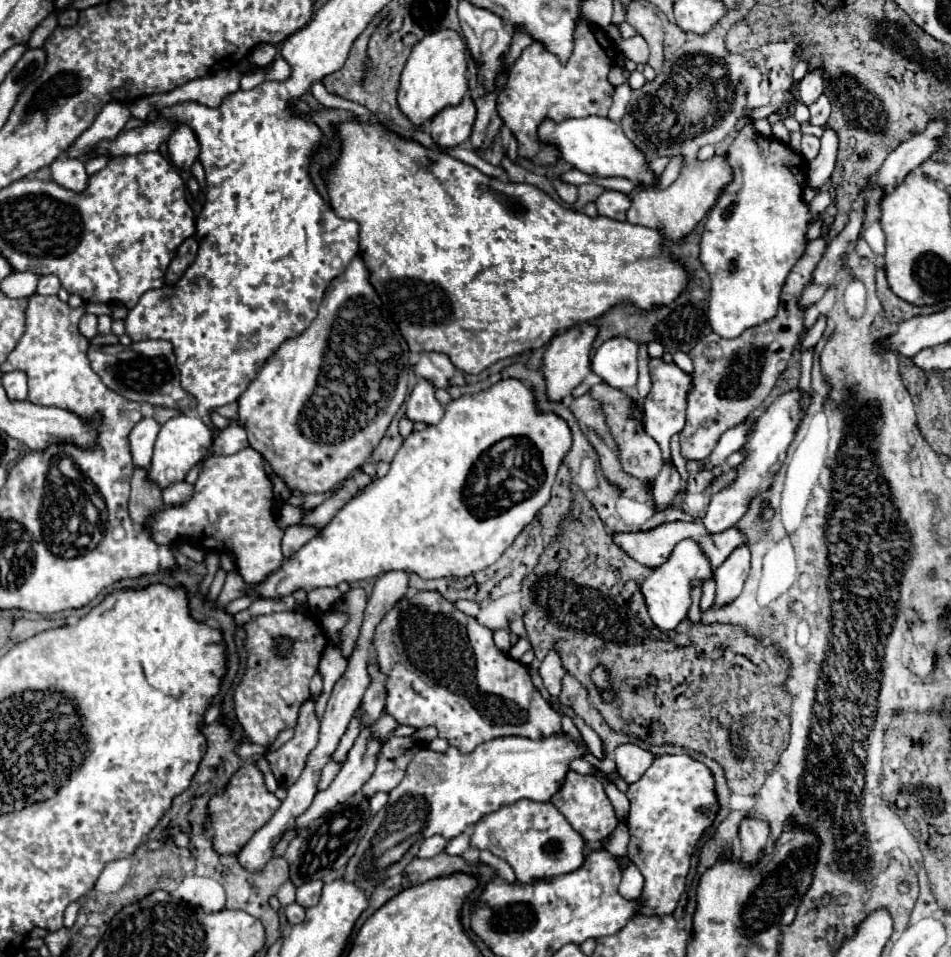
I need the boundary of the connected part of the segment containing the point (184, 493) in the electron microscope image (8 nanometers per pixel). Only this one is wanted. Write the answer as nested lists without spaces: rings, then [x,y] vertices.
[[[172,483],[168,485],[166,489],[162,489],[162,497],[164,497],[164,503],[166,505],[178,505],[178,503],[184,503],[186,499],[190,499],[192,495],[192,485],[190,483]]]

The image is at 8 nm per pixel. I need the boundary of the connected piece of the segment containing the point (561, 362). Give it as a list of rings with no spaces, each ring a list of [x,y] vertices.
[[[584,323],[584,325],[578,325],[574,329],[568,329],[568,331],[556,335],[550,341],[550,345],[542,357],[542,375],[546,381],[546,395],[550,401],[562,401],[590,373],[590,347],[592,347],[596,333],[598,331],[594,331],[594,325]]]

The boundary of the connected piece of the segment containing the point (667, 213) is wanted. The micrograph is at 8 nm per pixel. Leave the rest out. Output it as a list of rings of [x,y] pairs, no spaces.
[[[728,153],[714,155],[706,161],[694,161],[694,165],[684,165],[678,179],[664,191],[646,189],[640,191],[632,199],[632,207],[628,209],[628,221],[632,225],[648,225],[650,229],[660,229],[666,239],[678,241],[688,235],[714,207],[718,195],[726,185],[734,181],[734,169],[728,163]]]

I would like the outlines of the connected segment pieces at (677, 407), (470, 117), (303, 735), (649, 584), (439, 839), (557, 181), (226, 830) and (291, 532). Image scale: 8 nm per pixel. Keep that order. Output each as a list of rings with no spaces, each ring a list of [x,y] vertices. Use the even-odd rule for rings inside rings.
[[[650,359],[650,379],[652,379],[652,389],[648,397],[644,399],[644,431],[660,445],[664,453],[664,461],[670,463],[670,437],[674,433],[680,433],[684,423],[686,423],[686,391],[690,391],[692,375],[686,375],[676,363],[664,363],[662,359]]]
[[[464,97],[458,107],[446,107],[430,121],[430,137],[440,149],[452,149],[468,141],[476,119],[472,97]]]
[[[308,699],[300,707],[294,737],[274,753],[266,755],[280,787],[288,789],[294,785],[294,781],[302,773],[302,763],[306,763],[306,755],[318,743],[319,731],[320,721],[316,719],[316,713],[314,713],[314,701]]]
[[[684,539],[680,541],[674,551],[670,553],[670,557],[652,571],[650,577],[644,579],[640,591],[644,597],[644,603],[650,611],[650,619],[654,621],[654,625],[660,631],[672,631],[676,629],[688,615],[688,609],[692,605],[692,581],[700,581],[704,583],[706,579],[710,579],[714,573],[708,557],[704,555],[704,551],[700,549],[700,545],[694,539]]]
[[[432,835],[432,837],[424,839],[424,843],[420,845],[420,853],[418,853],[418,857],[422,857],[422,859],[434,857],[434,855],[442,853],[446,845],[448,845],[448,839],[444,839],[442,835]]]
[[[554,177],[554,179],[552,179],[552,185],[554,185],[556,193],[560,195],[560,199],[564,199],[564,201],[570,203],[570,205],[576,201],[576,197],[578,197],[578,189],[576,189],[574,185],[564,183],[560,177]]]
[[[244,765],[240,767],[228,781],[228,785],[216,793],[208,801],[208,829],[212,829],[212,847],[218,855],[236,855],[242,851],[242,847],[250,841],[250,837],[262,829],[274,811],[280,807],[280,799],[270,793],[264,785],[262,773],[256,765]]]
[[[302,525],[288,527],[284,531],[284,537],[282,537],[284,557],[294,555],[294,551],[298,551],[302,545],[306,545],[314,535],[318,535],[318,529],[314,529],[314,527],[302,527]]]

